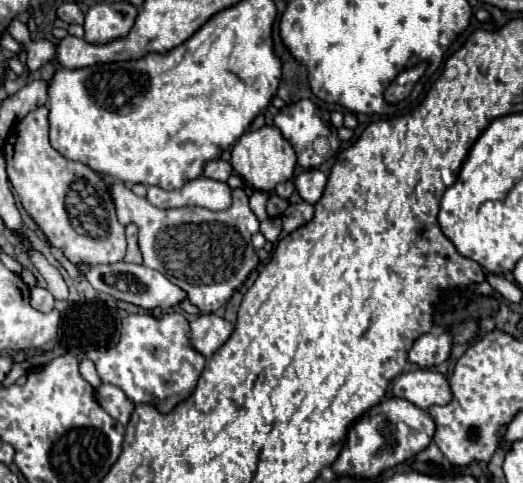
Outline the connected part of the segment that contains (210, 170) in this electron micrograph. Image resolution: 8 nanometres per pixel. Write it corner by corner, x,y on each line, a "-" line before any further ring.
212,160
204,168
206,178
214,178
220,182
226,182
230,174
232,174
232,168
230,168
230,162
226,162
226,160

